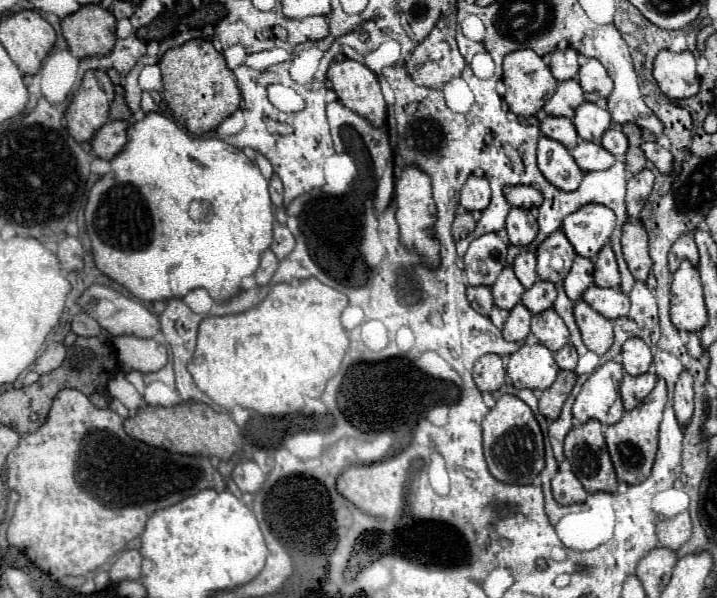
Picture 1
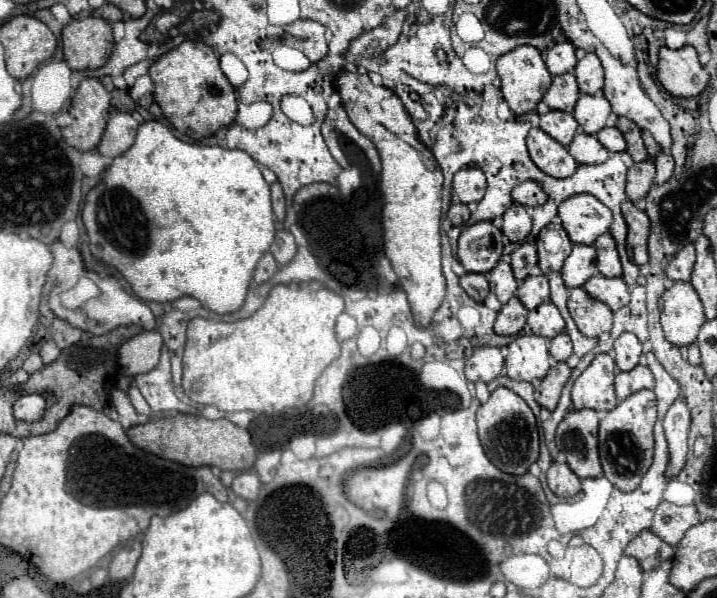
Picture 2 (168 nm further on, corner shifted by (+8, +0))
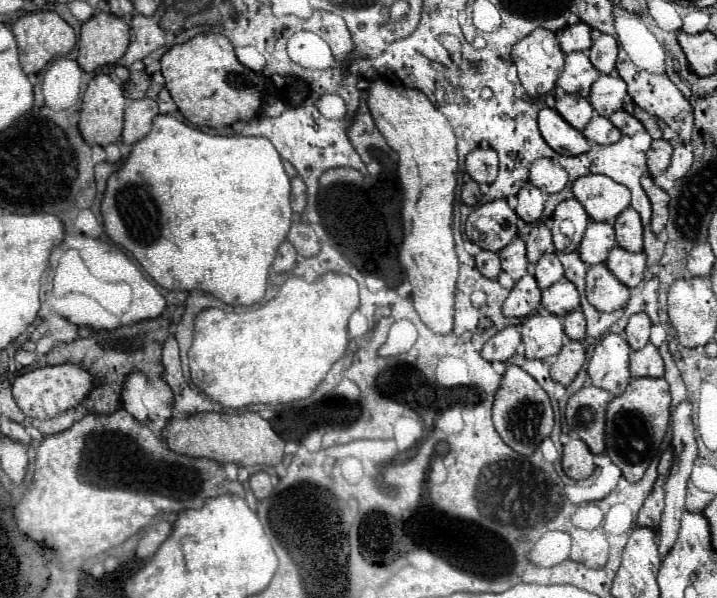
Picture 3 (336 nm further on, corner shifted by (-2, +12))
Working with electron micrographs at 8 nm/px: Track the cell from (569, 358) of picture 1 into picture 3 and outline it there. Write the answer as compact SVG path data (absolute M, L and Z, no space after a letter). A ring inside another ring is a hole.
M581 308L569 312L569 314L563 318L563 326L565 326L565 334L567 334L571 340L583 340L583 338L585 338L585 316L583 316Z

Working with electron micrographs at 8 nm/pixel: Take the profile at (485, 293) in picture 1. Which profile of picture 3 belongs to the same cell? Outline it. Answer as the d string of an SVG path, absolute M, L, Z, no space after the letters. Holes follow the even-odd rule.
M481 250L477 256L475 256L475 262L477 262L477 268L483 276L487 278L497 278L499 272L501 272L501 264L499 264L499 256L497 252L487 252L487 250Z

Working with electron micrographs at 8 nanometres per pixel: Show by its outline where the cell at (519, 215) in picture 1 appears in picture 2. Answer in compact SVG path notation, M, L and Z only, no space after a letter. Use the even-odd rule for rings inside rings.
M513 204L503 214L503 234L509 238L509 242L523 242L527 234L531 232L531 218L521 204Z

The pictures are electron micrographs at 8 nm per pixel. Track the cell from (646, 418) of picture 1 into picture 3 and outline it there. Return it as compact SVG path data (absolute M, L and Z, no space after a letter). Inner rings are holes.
M633 378L627 390L609 402L607 426L605 426L605 454L611 458L613 464L621 468L623 476L629 482L639 482L651 460L659 454L659 446L669 424L669 414L671 414L671 394L669 394L669 384L663 378Z

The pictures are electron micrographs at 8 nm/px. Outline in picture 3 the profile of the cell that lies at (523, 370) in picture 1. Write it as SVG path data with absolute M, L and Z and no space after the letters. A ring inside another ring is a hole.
M547 312L531 314L519 326L519 332L521 332L523 344L525 344L527 358L547 360L547 358L559 354L563 340L565 340L561 318L555 314L547 314Z

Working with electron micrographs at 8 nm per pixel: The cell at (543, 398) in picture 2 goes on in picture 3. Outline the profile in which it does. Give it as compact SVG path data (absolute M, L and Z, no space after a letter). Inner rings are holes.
M569 340L561 352L557 354L553 366L551 366L551 378L563 386L569 386L577 372L581 370L585 362L585 348L577 340Z

